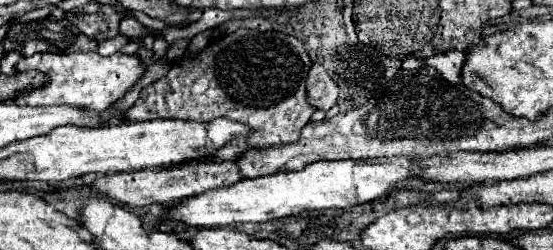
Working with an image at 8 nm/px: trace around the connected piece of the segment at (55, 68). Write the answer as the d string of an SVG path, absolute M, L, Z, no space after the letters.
M44 52L26 56L18 62L16 70L40 70L50 76L50 84L46 88L26 92L18 96L18 104L32 104L32 106L48 106L48 104L78 104L80 108L94 108L94 110L106 110L116 100L120 100L144 74L144 62L138 56L116 52L108 58L100 56L98 52L78 52L78 54L56 54L56 52Z

